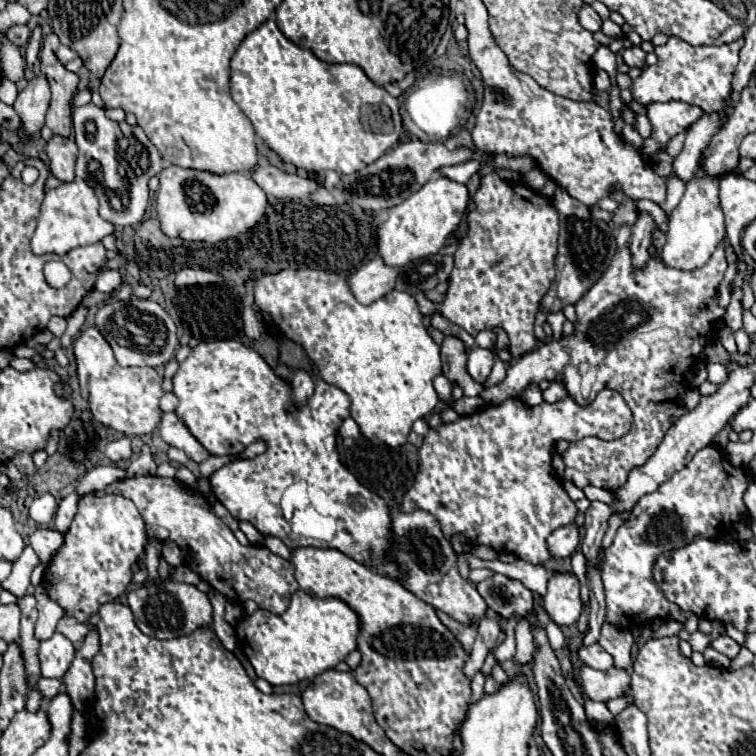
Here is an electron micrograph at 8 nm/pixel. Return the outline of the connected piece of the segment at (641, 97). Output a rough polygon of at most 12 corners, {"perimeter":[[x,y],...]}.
{"perimeter":[[678,37],[632,79],[642,103],[720,111],[744,39],[692,47]]}

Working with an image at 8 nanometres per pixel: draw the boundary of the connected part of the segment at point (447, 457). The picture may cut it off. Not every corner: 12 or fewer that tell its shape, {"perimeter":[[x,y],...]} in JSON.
{"perimeter":[[618,391],[500,405],[424,435],[400,511],[550,559],[576,505],[554,443],[618,439]]}

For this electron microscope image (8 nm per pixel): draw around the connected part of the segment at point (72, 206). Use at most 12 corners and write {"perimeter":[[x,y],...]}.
{"perimeter":[[82,179],[46,191],[34,255],[98,243],[114,225]]}

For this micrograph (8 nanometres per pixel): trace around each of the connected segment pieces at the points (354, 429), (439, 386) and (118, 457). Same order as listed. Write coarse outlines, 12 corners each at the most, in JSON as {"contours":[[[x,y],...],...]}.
{"contours":[[[348,417],[342,427],[342,437],[358,437],[360,427],[358,423]],[[438,375],[433,385],[440,401],[452,403],[452,383]],[[128,437],[108,443],[104,453],[114,463],[132,457]]]}

